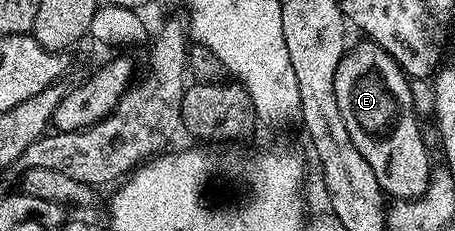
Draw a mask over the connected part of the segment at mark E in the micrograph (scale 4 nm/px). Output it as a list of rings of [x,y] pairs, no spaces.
[[[368,38],[360,42],[362,44],[357,44],[354,48],[352,45],[346,51],[335,70],[335,102],[339,102],[339,114],[343,114],[343,121],[346,122],[355,149],[363,154],[371,170],[378,176],[384,195],[394,201],[416,200],[418,196],[424,196],[429,185],[431,148],[422,136],[422,122],[417,121],[417,108],[413,105],[414,85],[410,77],[393,61],[391,54],[387,54],[387,50]]]

